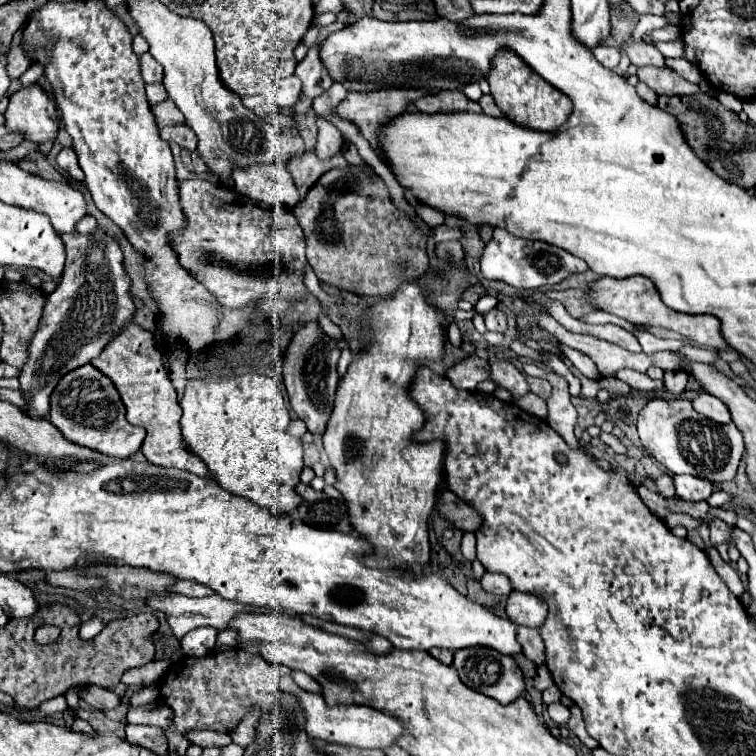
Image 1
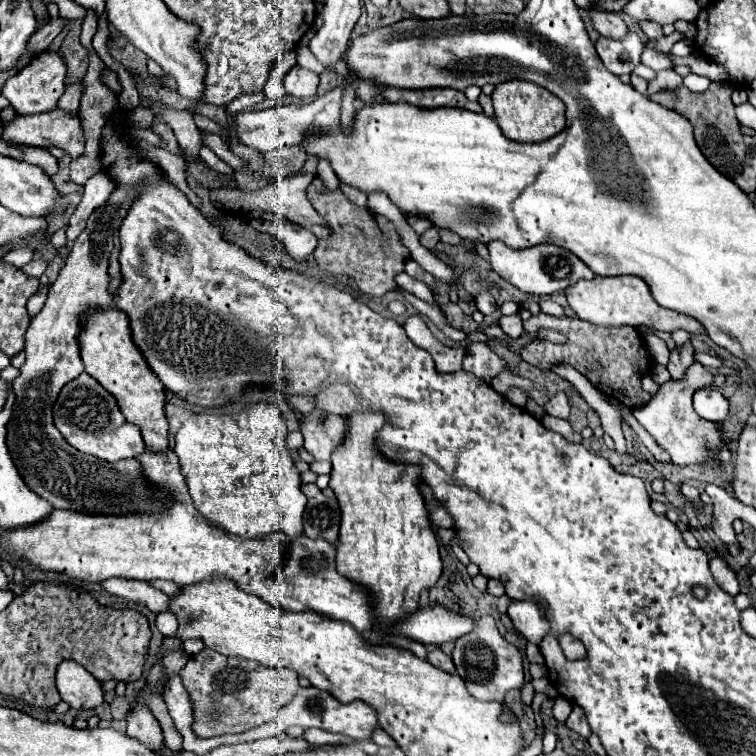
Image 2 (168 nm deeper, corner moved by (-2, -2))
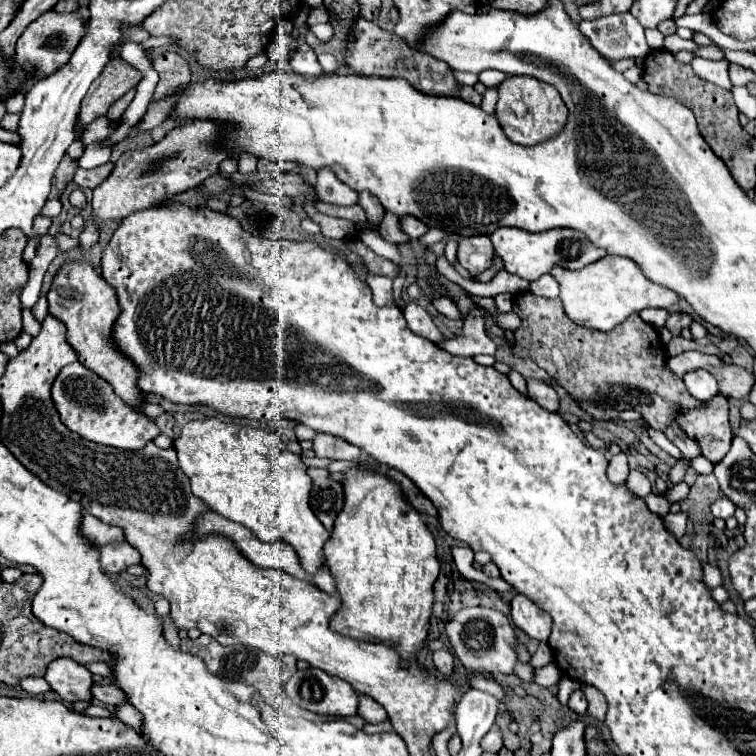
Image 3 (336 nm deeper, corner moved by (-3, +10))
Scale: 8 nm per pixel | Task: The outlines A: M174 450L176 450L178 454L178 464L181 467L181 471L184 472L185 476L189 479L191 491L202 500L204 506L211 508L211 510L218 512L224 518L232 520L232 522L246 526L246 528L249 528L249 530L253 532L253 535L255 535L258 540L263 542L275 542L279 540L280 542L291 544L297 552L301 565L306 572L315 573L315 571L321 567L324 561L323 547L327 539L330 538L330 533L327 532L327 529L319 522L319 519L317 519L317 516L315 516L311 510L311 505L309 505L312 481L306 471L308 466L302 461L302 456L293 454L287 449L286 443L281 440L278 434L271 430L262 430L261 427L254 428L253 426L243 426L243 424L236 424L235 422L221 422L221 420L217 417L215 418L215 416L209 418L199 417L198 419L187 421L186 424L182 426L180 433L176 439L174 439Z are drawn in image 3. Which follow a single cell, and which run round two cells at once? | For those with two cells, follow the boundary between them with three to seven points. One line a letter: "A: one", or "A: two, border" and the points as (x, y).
A: one

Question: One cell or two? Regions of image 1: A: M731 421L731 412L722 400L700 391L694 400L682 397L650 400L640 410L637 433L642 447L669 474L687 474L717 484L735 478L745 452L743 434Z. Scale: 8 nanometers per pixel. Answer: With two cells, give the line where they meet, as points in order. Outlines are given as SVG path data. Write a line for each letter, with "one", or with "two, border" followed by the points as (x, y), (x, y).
A: two, border (692, 400), (692, 406), (701, 415), (717, 423), (730, 422)

